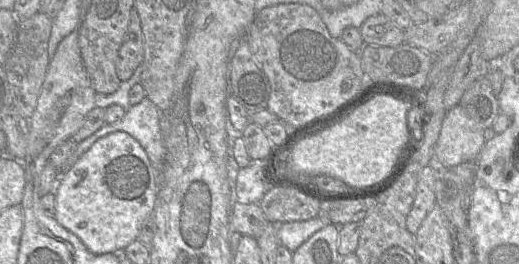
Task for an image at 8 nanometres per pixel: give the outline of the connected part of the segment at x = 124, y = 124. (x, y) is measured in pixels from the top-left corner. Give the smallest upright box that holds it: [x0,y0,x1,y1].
[71,97,166,171]

